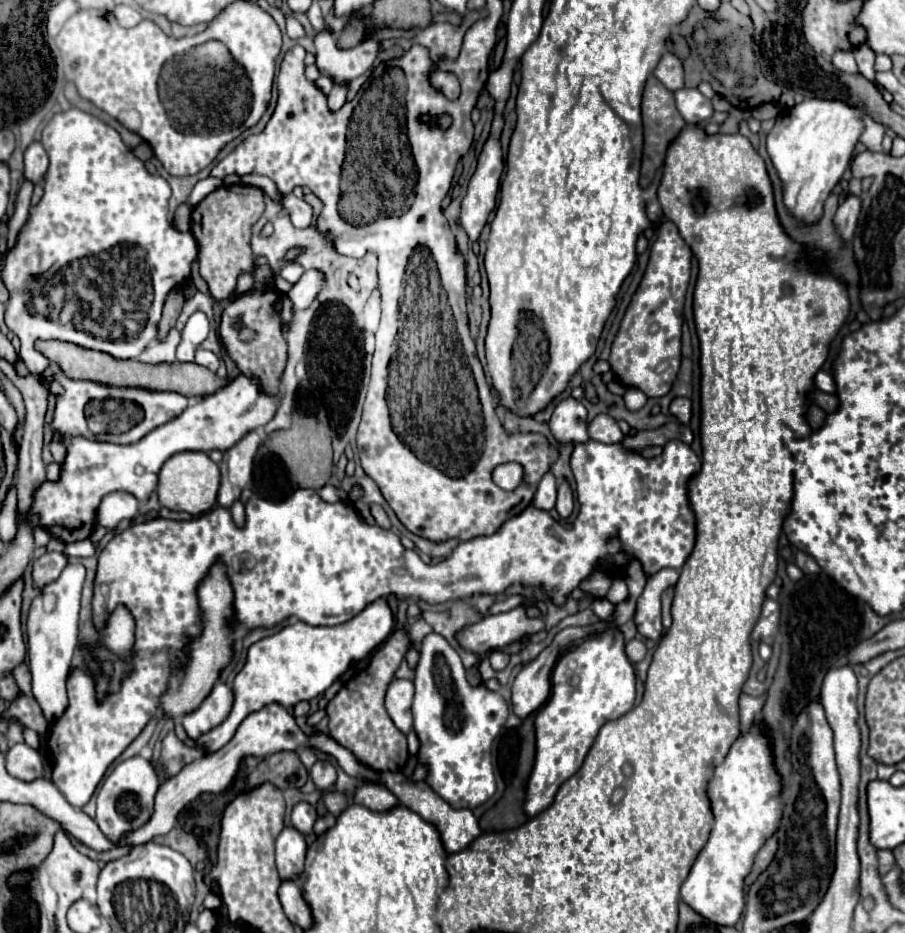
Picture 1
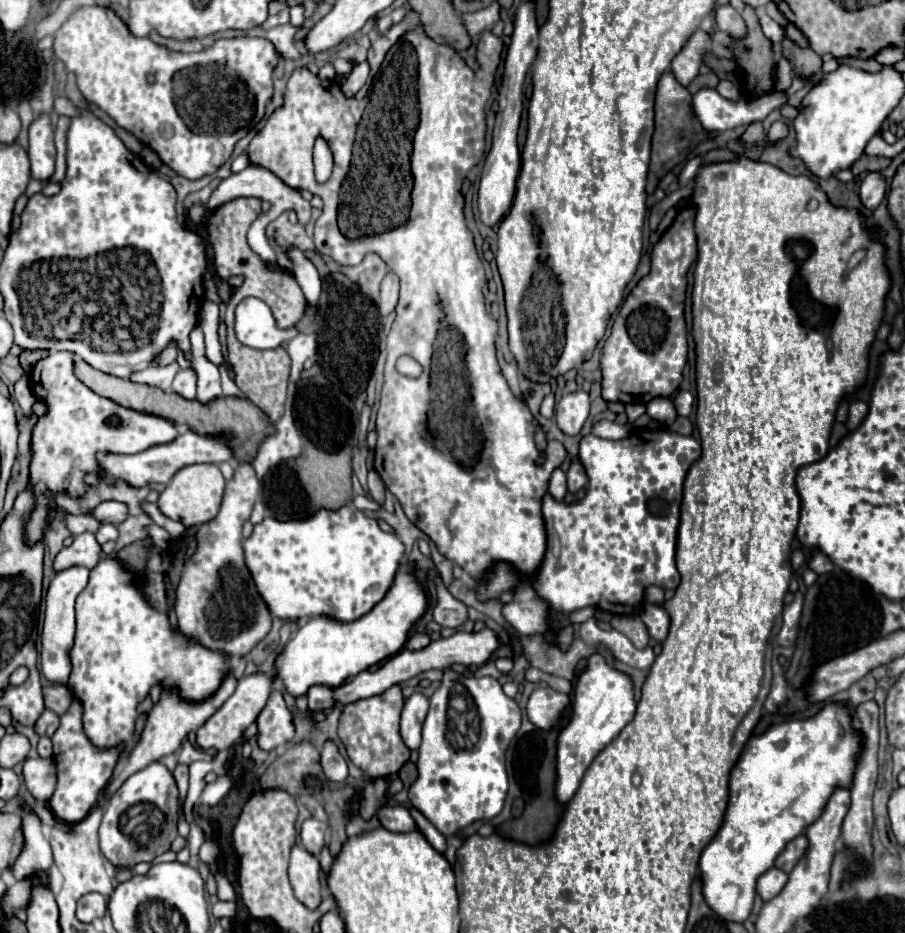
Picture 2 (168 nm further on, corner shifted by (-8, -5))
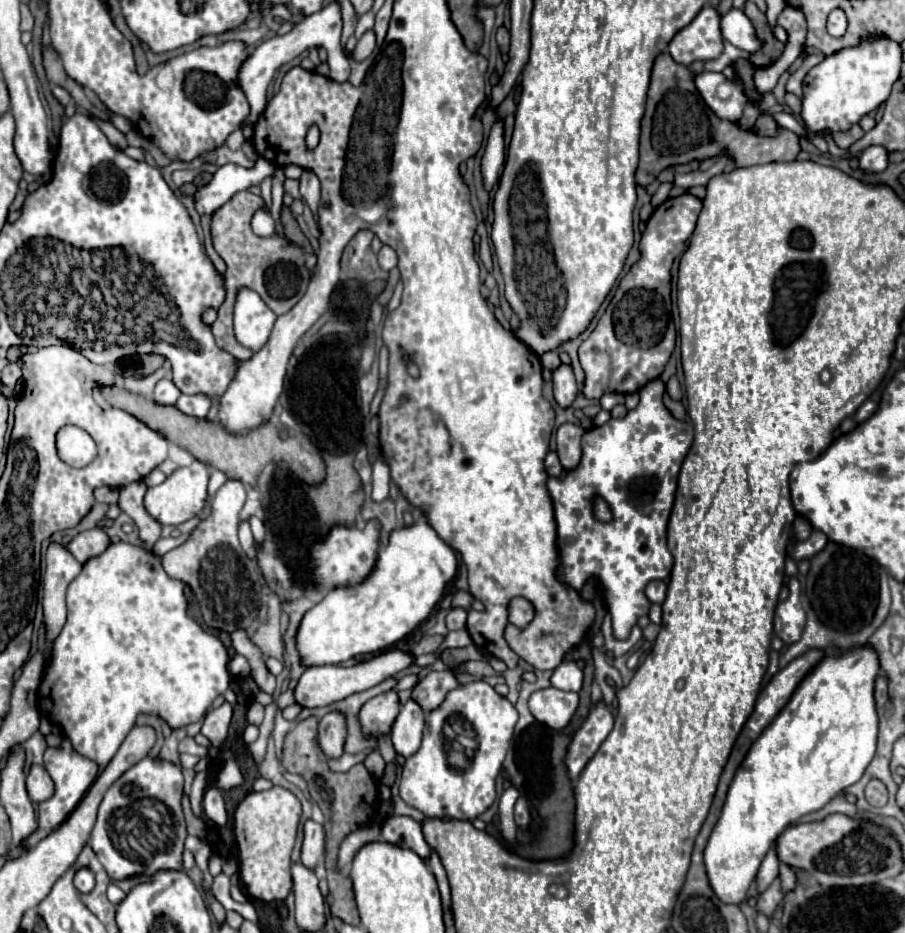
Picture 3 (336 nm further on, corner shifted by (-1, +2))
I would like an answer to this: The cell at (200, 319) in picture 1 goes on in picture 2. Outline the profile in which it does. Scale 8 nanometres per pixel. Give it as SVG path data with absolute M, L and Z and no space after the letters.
M191 368L179 370L179 374L173 380L173 392L179 394L185 400L193 400L195 398L195 390L197 390L197 376Z

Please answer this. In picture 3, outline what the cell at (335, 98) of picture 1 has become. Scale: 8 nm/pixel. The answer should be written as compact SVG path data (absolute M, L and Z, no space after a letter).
M366 31L366 33L364 33L364 37L358 41L356 49L352 51L352 57L354 57L356 61L364 61L364 59L372 53L372 49L374 49L374 47L376 47L374 31Z

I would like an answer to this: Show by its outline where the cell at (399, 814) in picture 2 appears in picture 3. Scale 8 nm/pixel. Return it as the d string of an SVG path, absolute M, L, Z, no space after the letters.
M388 815L382 823L382 839L400 847L408 847L422 859L428 859L430 847L424 839L422 825L406 815Z

